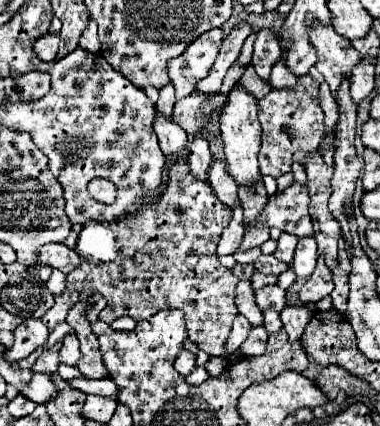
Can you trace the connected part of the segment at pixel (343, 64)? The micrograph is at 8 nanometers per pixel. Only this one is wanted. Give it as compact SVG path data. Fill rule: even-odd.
M308 16L306 26L310 32L310 42L318 52L316 68L322 72L332 94L336 96L342 78L352 74L352 68L362 60L362 56L356 52L350 40L338 36L332 26L322 26L314 16Z

